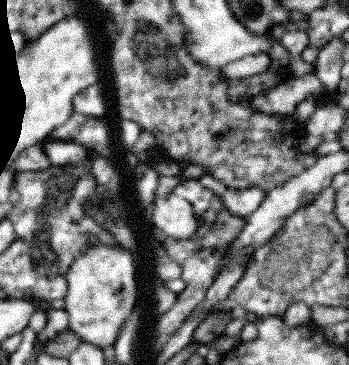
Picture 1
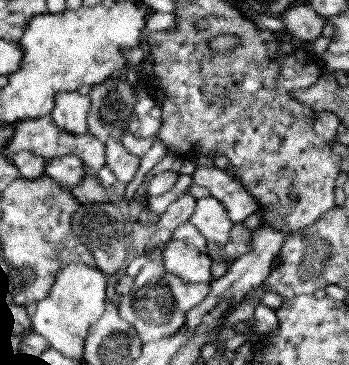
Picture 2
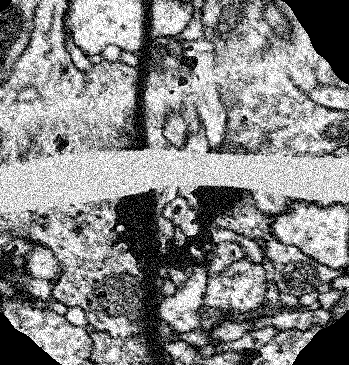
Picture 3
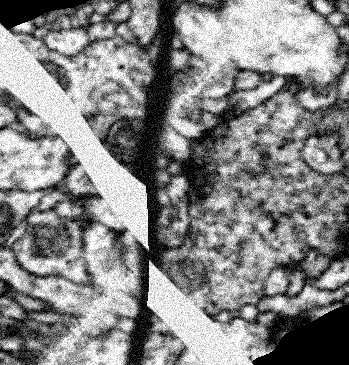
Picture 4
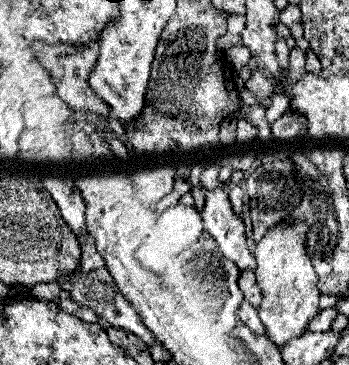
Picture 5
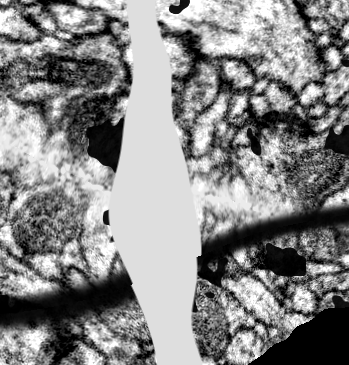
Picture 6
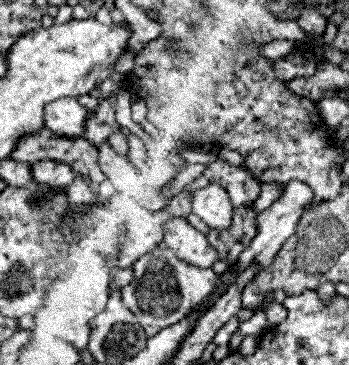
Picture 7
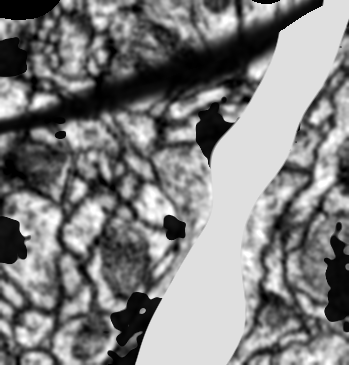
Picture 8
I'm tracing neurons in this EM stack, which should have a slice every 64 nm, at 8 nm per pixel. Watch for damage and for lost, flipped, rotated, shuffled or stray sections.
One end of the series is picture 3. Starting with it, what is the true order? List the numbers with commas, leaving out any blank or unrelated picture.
3, 4, 2, 7, 1, 6, 5, 8

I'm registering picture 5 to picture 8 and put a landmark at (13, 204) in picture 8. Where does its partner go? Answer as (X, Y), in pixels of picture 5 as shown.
(299, 236)

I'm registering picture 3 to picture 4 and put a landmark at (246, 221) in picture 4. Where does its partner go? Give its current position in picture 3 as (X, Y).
(86, 220)

